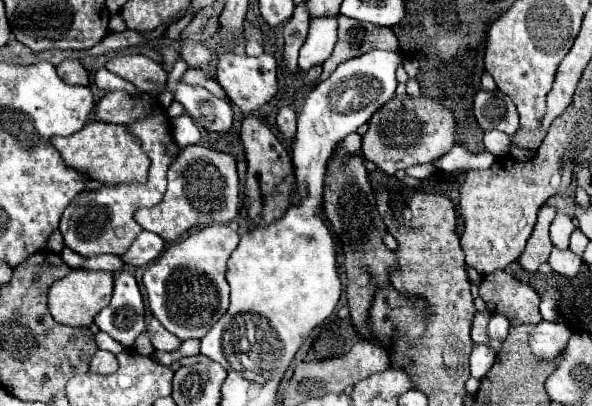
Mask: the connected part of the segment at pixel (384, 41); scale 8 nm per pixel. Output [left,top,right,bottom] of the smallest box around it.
[319,16,399,80]

